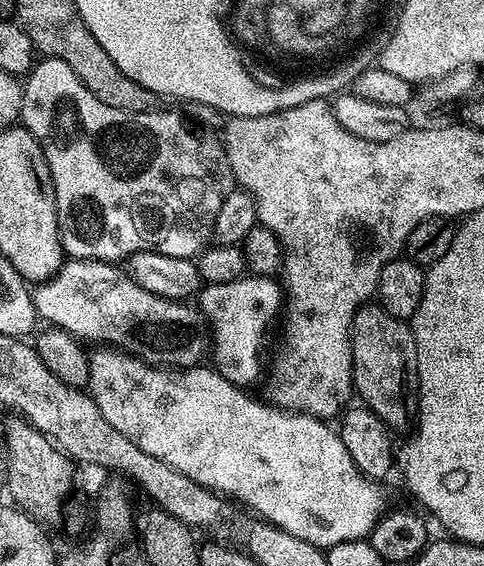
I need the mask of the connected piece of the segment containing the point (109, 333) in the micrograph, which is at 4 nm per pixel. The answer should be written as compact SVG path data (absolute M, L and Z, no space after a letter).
M69 258L51 279L35 284L31 292L37 316L45 324L61 327L85 344L107 345L134 355L153 367L199 367L207 355L209 358L214 343L203 311L187 302L163 299L150 293L150 289L142 289L123 266L112 261Z

